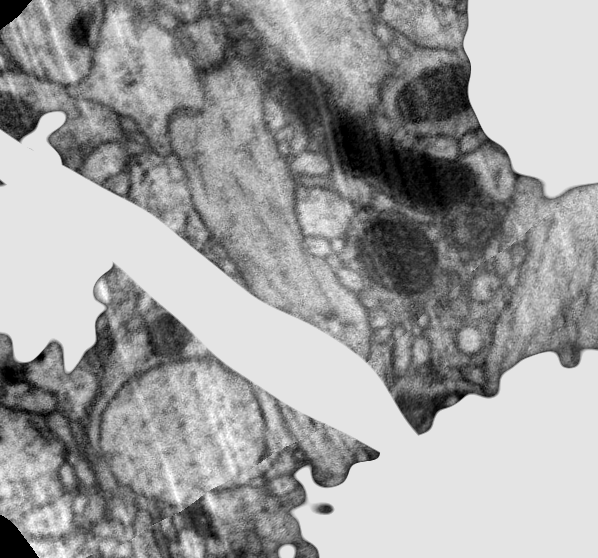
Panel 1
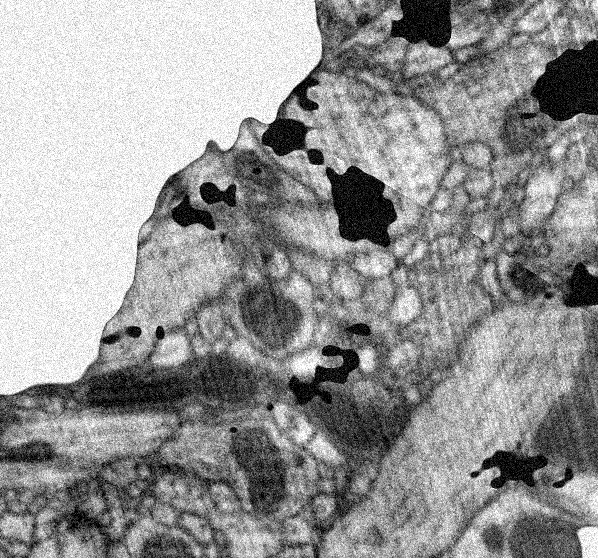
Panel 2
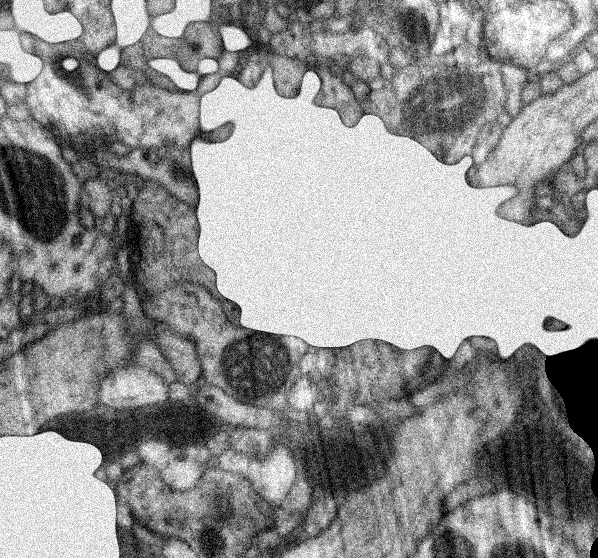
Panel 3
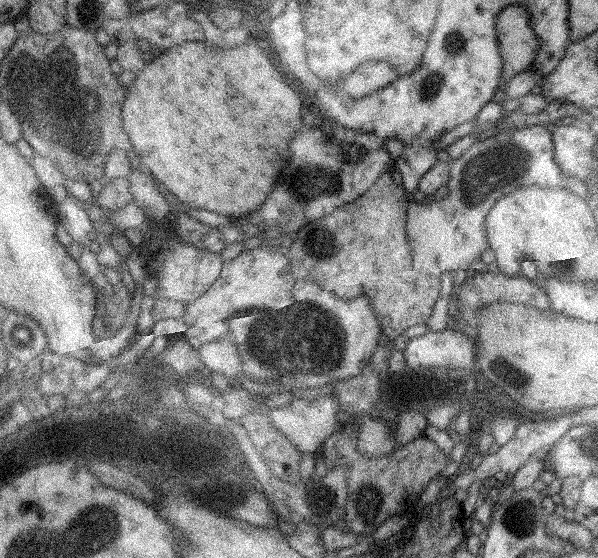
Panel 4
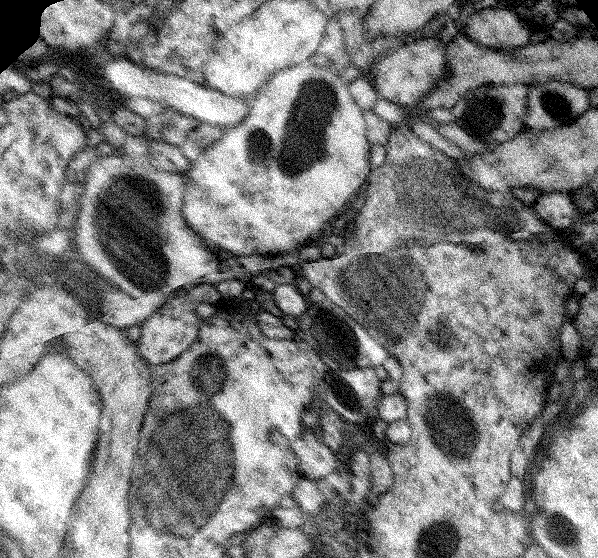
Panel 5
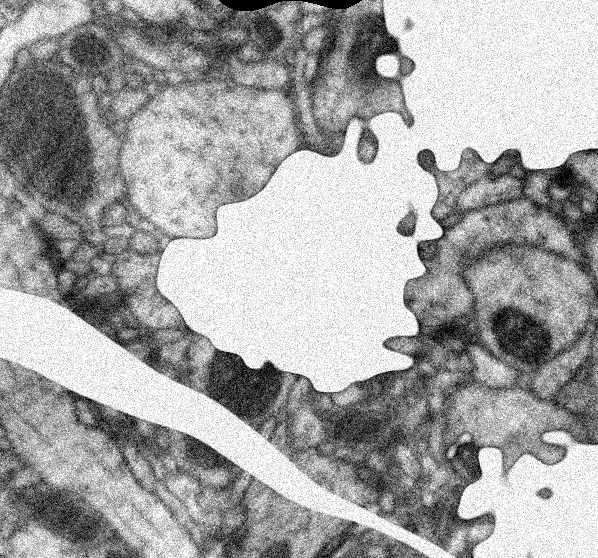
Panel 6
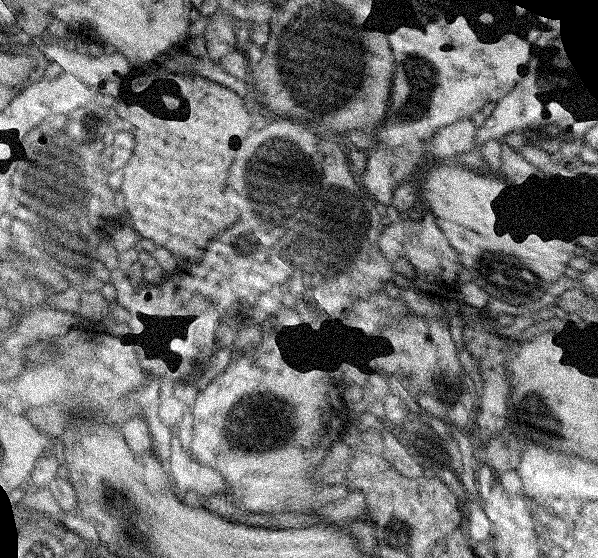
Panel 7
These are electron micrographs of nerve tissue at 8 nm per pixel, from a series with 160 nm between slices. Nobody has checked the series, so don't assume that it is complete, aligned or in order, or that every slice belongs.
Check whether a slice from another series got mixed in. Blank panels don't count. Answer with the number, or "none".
5

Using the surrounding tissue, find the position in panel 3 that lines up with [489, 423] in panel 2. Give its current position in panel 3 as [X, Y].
[447, 443]

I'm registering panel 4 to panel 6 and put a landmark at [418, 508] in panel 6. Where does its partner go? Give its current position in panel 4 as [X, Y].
[483, 450]

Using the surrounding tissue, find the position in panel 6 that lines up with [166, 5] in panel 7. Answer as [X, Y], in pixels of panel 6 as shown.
[212, 0]

